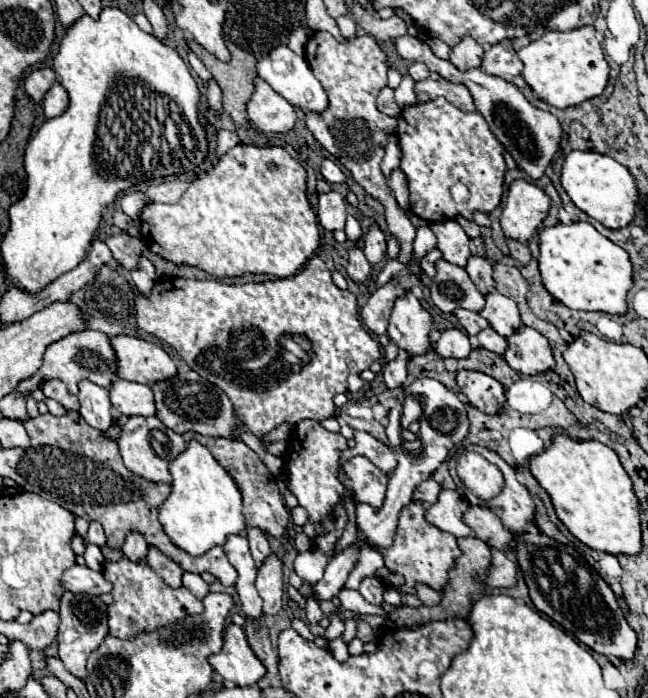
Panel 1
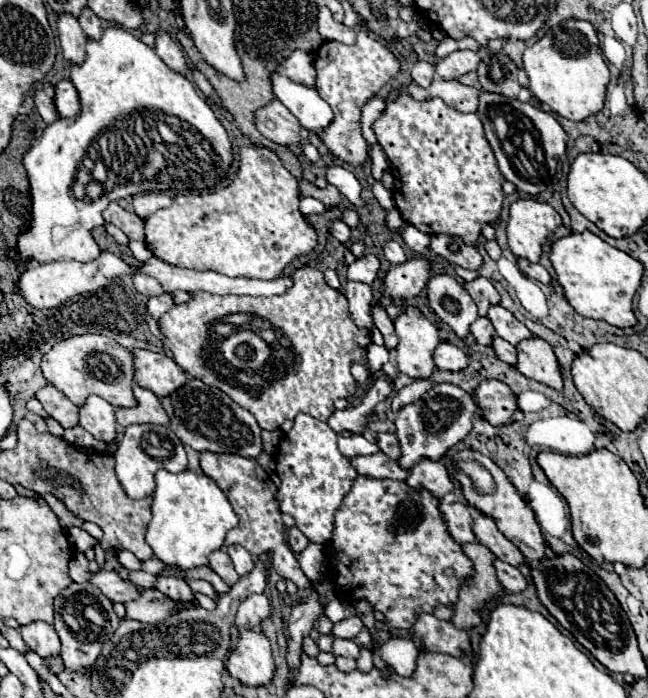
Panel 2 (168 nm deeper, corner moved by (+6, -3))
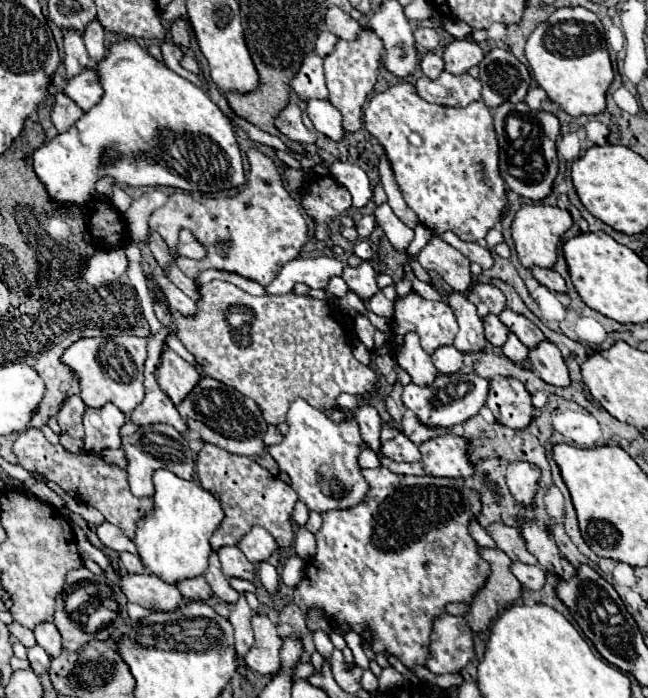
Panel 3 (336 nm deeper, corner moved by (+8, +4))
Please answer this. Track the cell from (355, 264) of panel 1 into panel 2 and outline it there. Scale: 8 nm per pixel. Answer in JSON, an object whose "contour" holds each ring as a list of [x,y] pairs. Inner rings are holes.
{"contour":[[[348,281],[344,285],[344,295],[348,299],[348,311],[350,311],[350,317],[356,323],[356,327],[368,329],[372,333],[372,329],[374,329],[374,321],[372,321],[372,313],[370,313],[370,307],[374,301],[372,289],[364,283]]]}

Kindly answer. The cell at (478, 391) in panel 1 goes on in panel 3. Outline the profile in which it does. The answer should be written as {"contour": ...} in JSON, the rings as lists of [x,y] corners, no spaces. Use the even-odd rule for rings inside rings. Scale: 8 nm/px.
{"contour":[[[502,376],[490,380],[486,408],[490,408],[494,418],[508,428],[526,428],[532,420],[534,410],[524,384],[514,378]]]}

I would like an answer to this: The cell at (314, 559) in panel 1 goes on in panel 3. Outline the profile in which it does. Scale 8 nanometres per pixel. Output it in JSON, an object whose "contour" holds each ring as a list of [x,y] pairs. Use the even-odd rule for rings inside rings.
{"contour":[[[298,528],[296,540],[294,540],[294,550],[306,564],[310,564],[310,560],[314,558],[314,552],[316,552],[314,534],[310,534],[306,528]]]}

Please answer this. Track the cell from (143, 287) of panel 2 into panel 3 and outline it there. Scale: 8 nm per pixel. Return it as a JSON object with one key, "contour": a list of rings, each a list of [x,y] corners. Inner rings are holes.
{"contour":[[[160,272],[156,276],[152,276],[152,282],[162,288],[164,296],[168,298],[168,304],[172,310],[182,312],[184,316],[194,316],[196,314],[196,302],[192,298],[188,298],[178,286],[174,286],[166,276],[160,276]]]}

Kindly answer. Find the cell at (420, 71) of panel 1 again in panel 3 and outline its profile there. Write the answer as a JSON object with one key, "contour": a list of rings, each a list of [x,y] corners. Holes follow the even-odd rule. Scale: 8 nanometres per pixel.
{"contour":[[[424,52],[424,54],[420,56],[420,70],[422,70],[422,74],[428,76],[430,80],[436,80],[438,74],[444,70],[444,62],[442,62],[442,58],[440,58],[438,54],[434,54],[434,52]]]}

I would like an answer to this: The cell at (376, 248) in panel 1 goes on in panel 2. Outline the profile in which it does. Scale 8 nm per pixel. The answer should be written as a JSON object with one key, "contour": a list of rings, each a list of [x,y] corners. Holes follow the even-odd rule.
{"contour":[[[364,255],[362,259],[354,261],[350,267],[348,267],[348,281],[360,281],[360,283],[366,283],[366,285],[372,285],[374,279],[376,279],[376,273],[378,273],[378,267],[380,267],[380,261],[376,255]]]}

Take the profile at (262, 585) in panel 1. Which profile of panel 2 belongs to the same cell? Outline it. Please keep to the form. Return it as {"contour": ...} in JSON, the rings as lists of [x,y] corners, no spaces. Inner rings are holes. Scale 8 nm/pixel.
{"contour":[[[248,595],[236,613],[234,625],[238,629],[250,629],[260,625],[266,617],[270,617],[270,601],[266,595]]]}

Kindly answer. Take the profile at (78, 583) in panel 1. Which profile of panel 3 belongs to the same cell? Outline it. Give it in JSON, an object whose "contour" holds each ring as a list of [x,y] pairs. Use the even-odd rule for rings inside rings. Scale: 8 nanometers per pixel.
{"contour":[[[124,574],[120,576],[118,586],[126,594],[128,602],[140,604],[148,610],[176,610],[184,598],[176,586],[158,580],[158,576],[150,574]]]}

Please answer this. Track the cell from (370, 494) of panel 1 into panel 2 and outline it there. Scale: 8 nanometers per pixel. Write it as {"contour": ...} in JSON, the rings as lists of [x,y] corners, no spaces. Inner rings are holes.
{"contour":[[[378,451],[376,455],[368,455],[368,457],[354,457],[352,467],[356,467],[356,471],[360,475],[368,475],[368,477],[374,477],[374,479],[404,481],[408,477],[408,471],[402,469],[398,465],[398,461],[390,459],[382,451]]]}

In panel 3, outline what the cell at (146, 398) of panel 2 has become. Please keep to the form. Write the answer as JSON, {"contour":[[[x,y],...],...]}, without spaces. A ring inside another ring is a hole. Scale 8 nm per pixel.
{"contour":[[[154,336],[148,344],[148,358],[146,366],[144,366],[144,388],[146,388],[146,398],[144,402],[134,408],[134,412],[128,414],[128,420],[136,426],[146,426],[146,424],[154,424],[154,422],[166,422],[172,424],[178,432],[186,432],[186,424],[180,418],[176,406],[172,404],[172,400],[160,390],[156,378],[154,378],[154,368],[158,364],[156,356],[160,356],[162,350],[162,340],[158,340],[158,336]]]}

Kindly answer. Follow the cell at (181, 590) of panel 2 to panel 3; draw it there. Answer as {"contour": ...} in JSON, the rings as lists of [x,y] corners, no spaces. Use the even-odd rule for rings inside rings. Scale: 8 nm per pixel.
{"contour":[[[196,576],[190,580],[182,580],[182,584],[176,584],[178,590],[186,600],[208,600],[212,596],[210,586],[206,584],[204,576]]]}

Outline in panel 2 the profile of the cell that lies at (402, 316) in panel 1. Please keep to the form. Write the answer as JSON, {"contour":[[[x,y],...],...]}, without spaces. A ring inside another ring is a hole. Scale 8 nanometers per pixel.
{"contour":[[[390,305],[386,312],[400,337],[396,347],[400,373],[412,379],[428,379],[436,367],[432,353],[440,343],[438,329],[416,307]]]}

